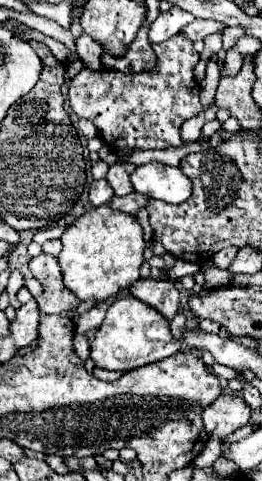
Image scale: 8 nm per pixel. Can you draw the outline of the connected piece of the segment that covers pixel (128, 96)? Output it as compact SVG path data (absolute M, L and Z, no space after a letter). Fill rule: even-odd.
M177 33L175 37L151 47L157 55L157 63L149 73L125 75L117 69L105 69L103 73L81 69L69 81L67 99L71 109L77 117L89 119L97 127L99 137L111 149L181 147L185 145L181 139L183 121L197 117L203 111L199 103L199 85L193 77L199 53L193 49L191 39Z

